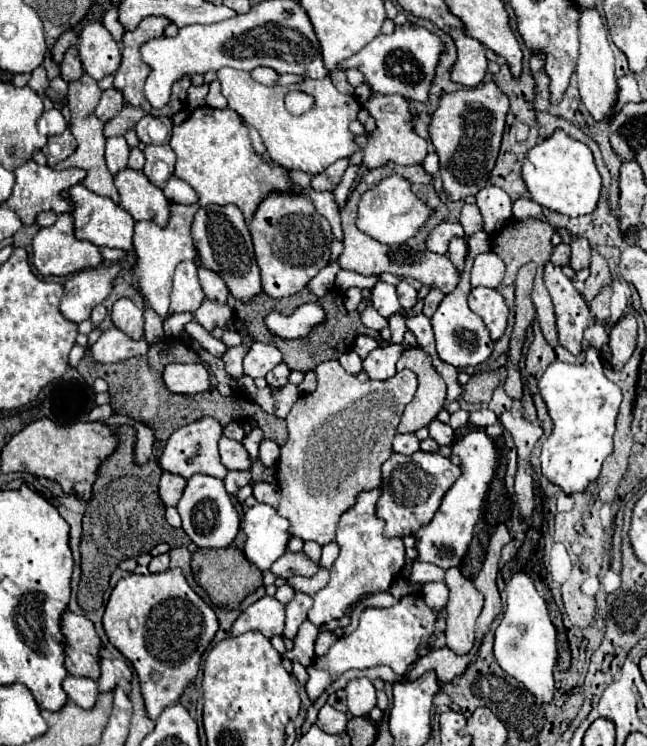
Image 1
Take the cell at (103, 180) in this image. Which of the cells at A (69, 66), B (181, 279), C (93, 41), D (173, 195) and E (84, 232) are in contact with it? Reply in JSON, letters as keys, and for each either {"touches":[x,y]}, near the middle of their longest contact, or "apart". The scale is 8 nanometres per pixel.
{"A":{"touches":[76,79]},"B":"apart","C":{"touches":[90,76]},"D":"apart","E":{"touches":[98,193]}}

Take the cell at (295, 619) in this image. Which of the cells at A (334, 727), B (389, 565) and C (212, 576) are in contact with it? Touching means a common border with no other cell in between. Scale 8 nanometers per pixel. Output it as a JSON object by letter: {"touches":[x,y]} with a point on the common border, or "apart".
{"A":"apart","B":{"touches":[309,608]},"C":"apart"}

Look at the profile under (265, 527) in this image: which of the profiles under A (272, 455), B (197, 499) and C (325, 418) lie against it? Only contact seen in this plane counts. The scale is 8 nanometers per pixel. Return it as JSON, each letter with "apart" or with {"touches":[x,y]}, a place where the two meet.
{"A":"apart","B":{"touches":[240,520]},"C":{"touches":[287,519]}}

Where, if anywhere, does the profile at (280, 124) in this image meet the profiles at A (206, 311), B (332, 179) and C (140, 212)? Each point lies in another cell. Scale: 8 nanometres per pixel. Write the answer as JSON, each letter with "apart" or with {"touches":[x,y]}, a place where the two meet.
{"A":"apart","B":{"touches":[333,163]},"C":"apart"}

